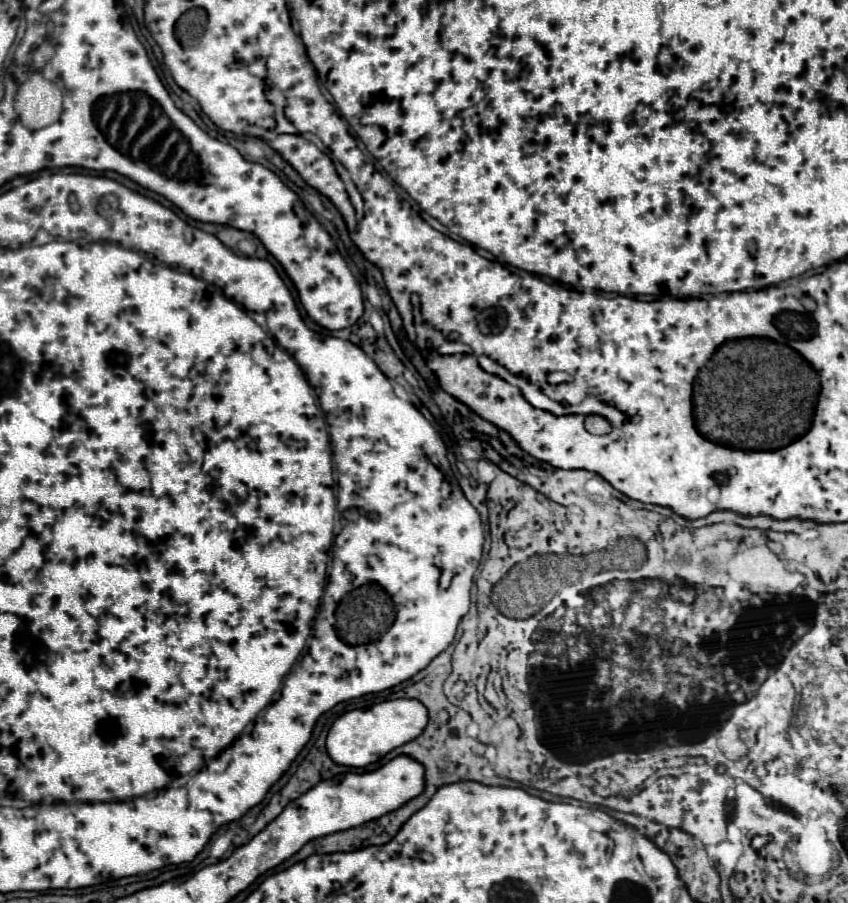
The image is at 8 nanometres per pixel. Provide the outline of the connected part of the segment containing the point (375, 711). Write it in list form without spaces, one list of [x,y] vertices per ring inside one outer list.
[[[386,700],[380,704],[374,704],[368,710],[352,710],[340,716],[326,738],[326,752],[332,758],[332,762],[348,768],[364,768],[372,762],[378,762],[394,748],[414,740],[422,730],[426,728],[428,714],[426,706],[418,700]]]

